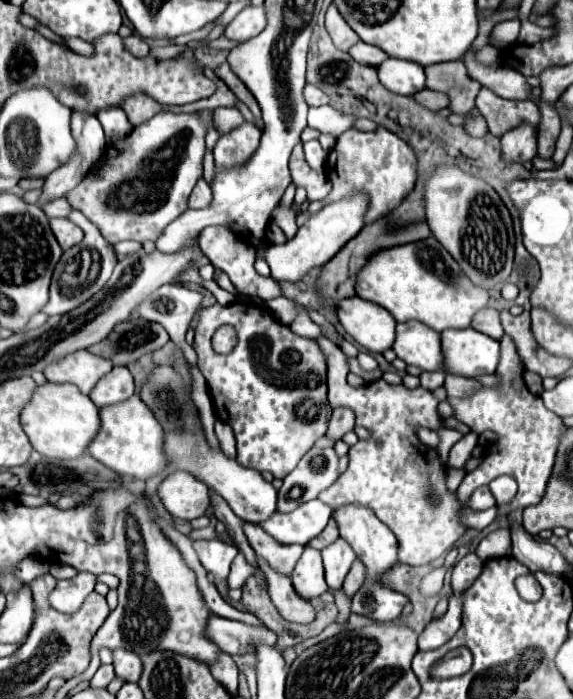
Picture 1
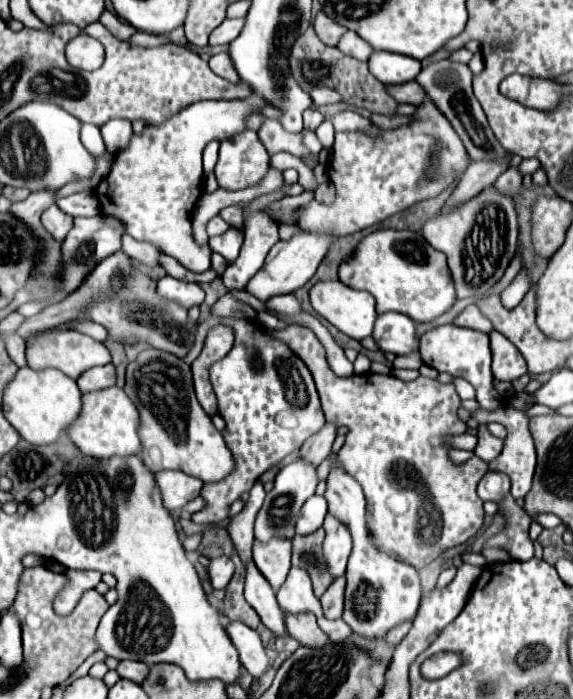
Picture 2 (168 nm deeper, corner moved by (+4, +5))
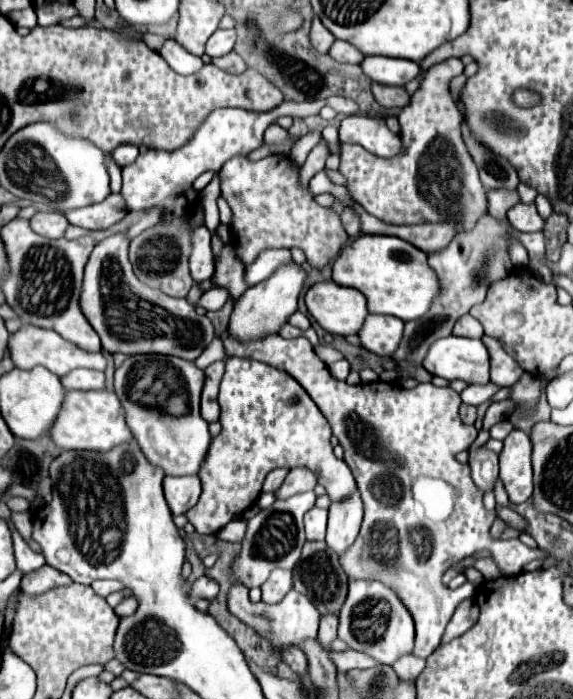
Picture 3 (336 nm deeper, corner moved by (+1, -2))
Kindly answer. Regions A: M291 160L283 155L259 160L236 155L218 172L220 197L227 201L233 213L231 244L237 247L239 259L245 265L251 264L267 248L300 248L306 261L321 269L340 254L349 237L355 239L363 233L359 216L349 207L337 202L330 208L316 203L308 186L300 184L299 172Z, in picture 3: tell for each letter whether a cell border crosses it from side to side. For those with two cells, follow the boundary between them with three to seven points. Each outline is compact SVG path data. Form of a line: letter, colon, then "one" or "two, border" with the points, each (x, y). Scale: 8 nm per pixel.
A: two, border (330, 207), (340, 220), (348, 237)

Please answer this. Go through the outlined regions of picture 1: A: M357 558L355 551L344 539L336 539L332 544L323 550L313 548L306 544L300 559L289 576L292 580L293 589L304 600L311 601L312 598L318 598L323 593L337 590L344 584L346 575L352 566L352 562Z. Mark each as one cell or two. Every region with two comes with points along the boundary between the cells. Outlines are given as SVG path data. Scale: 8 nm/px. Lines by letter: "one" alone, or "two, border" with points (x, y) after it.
A: two, border (321, 550), (320, 555), (325, 582), (331, 589)

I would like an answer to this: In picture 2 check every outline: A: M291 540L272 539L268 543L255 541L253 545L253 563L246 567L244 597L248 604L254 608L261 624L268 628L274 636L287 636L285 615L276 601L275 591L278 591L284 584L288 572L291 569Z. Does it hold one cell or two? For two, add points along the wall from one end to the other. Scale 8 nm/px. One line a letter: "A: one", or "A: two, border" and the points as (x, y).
A: two, border (252, 563), (263, 577), (275, 590)

